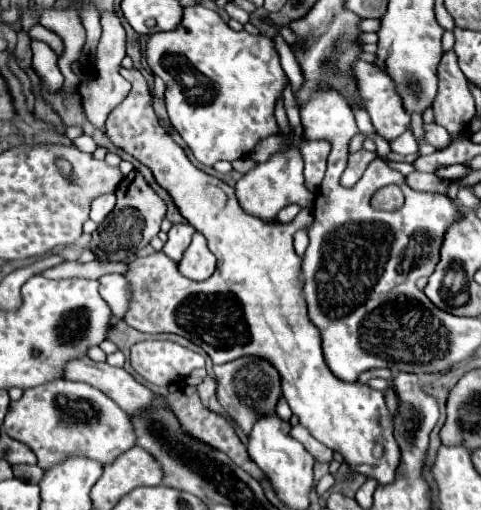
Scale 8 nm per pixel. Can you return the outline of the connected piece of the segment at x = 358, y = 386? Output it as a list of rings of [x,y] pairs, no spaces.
[[[133,67],[133,69],[119,69],[119,73],[133,85],[133,89],[131,89],[131,93],[107,115],[107,135],[109,135],[109,139],[111,139],[111,143],[115,145],[115,147],[119,147],[121,151],[125,151],[125,153],[129,153],[133,159],[137,159],[137,161],[141,161],[145,167],[149,167],[151,169],[151,173],[153,173],[153,177],[155,177],[155,181],[157,181],[157,185],[159,187],[163,187],[169,195],[171,195],[171,199],[173,199],[173,203],[177,205],[177,209],[181,211],[181,215],[201,233],[201,235],[205,235],[205,239],[207,239],[207,245],[209,245],[209,249],[211,249],[211,253],[217,257],[217,269],[215,269],[215,273],[211,275],[211,279],[207,279],[207,281],[201,281],[201,283],[197,283],[197,281],[191,281],[191,279],[185,279],[185,277],[179,277],[179,271],[177,271],[177,265],[175,265],[175,261],[171,261],[163,251],[159,251],[159,253],[155,253],[155,255],[149,255],[149,257],[141,257],[141,259],[135,259],[133,263],[129,263],[129,273],[125,275],[129,281],[131,281],[131,289],[133,289],[133,295],[131,295],[131,307],[129,307],[129,313],[127,313],[127,317],[125,317],[125,321],[133,327],[133,329],[137,329],[137,331],[143,331],[143,333],[175,333],[175,335],[181,335],[181,337],[185,337],[185,339],[189,339],[189,341],[193,341],[195,345],[199,345],[209,357],[211,357],[211,361],[213,363],[227,363],[227,361],[233,361],[233,359],[239,359],[239,357],[263,357],[263,359],[267,359],[277,371],[279,371],[279,375],[281,375],[281,387],[283,387],[283,397],[287,399],[287,403],[289,403],[289,407],[291,407],[291,411],[295,413],[295,415],[299,415],[299,421],[301,421],[301,425],[303,427],[307,427],[309,429],[309,433],[317,439],[317,441],[321,441],[321,443],[325,443],[329,449],[333,449],[333,451],[337,451],[337,453],[341,453],[343,457],[345,457],[345,461],[355,469],[355,471],[359,471],[359,473],[363,473],[363,475],[367,475],[367,477],[373,477],[373,479],[377,479],[379,483],[391,483],[391,481],[395,481],[395,469],[397,469],[397,465],[399,465],[399,447],[397,447],[397,441],[395,441],[395,437],[393,437],[393,417],[391,417],[391,413],[389,413],[389,409],[385,407],[385,399],[383,399],[383,393],[381,391],[375,391],[375,389],[371,389],[369,385],[363,385],[363,383],[347,383],[347,381],[341,381],[341,379],[337,379],[333,373],[331,373],[331,369],[327,367],[327,363],[325,363],[325,359],[323,359],[323,349],[321,349],[321,335],[319,335],[319,329],[311,323],[311,319],[309,319],[309,315],[307,315],[307,303],[305,303],[305,299],[303,299],[303,279],[301,279],[301,257],[295,253],[295,249],[293,249],[293,233],[295,231],[299,231],[299,229],[303,229],[304,227],[310,225],[314,219],[313,211],[305,211],[301,215],[301,219],[294,219],[293,223],[289,223],[289,225],[281,225],[281,223],[265,223],[265,221],[261,221],[261,219],[257,219],[257,217],[251,217],[251,215],[247,215],[241,207],[239,207],[239,201],[237,201],[237,197],[235,197],[235,189],[233,187],[229,187],[227,183],[223,183],[223,181],[219,181],[219,179],[215,179],[215,177],[211,177],[211,175],[207,175],[207,173],[203,173],[203,171],[199,171],[189,159],[187,159],[187,155],[185,155],[185,151],[167,135],[167,131],[159,125],[159,119],[157,119],[157,115],[153,113],[153,107],[151,107],[151,95],[149,95],[149,87],[147,87],[147,81],[145,81],[145,77]]]

